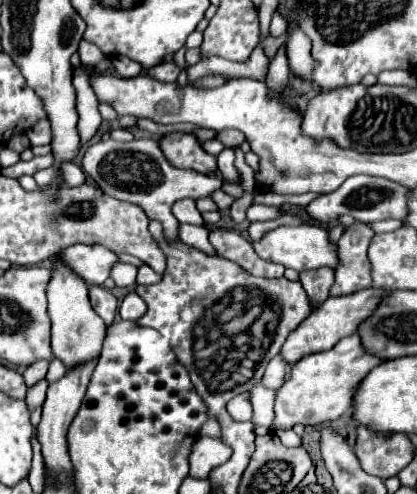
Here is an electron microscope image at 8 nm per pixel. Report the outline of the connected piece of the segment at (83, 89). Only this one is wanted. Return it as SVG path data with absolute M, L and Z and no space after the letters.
M81 65L75 71L73 77L73 85L77 91L77 113L79 113L79 121L77 121L77 133L81 139L81 145L89 143L93 139L93 135L99 131L103 119L99 115L99 101L89 85L89 75L87 75L87 67Z

